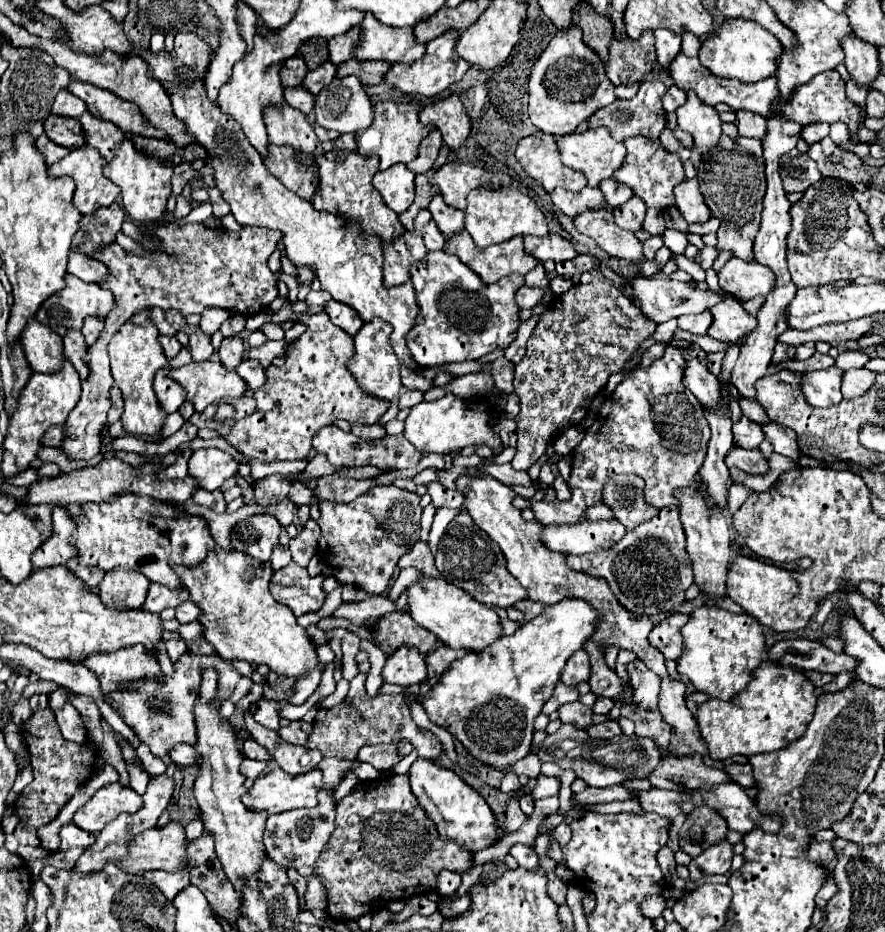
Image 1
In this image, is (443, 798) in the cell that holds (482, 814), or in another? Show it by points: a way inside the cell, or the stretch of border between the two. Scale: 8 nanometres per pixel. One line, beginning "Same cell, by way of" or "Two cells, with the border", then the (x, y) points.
Same cell, by way of (473, 817)

